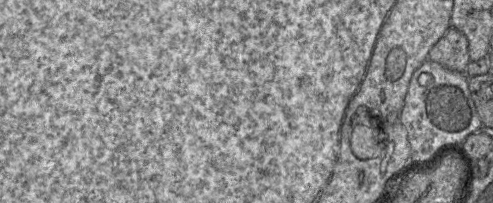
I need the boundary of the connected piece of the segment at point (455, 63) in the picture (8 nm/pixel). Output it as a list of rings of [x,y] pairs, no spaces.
[[[450,27],[430,49],[428,60],[451,71],[464,73],[471,61],[467,37],[458,29]]]

